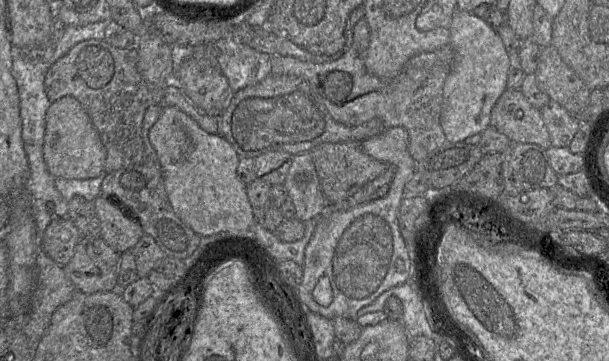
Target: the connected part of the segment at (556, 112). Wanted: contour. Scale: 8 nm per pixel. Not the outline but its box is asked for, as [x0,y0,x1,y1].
[540,100,581,147]

